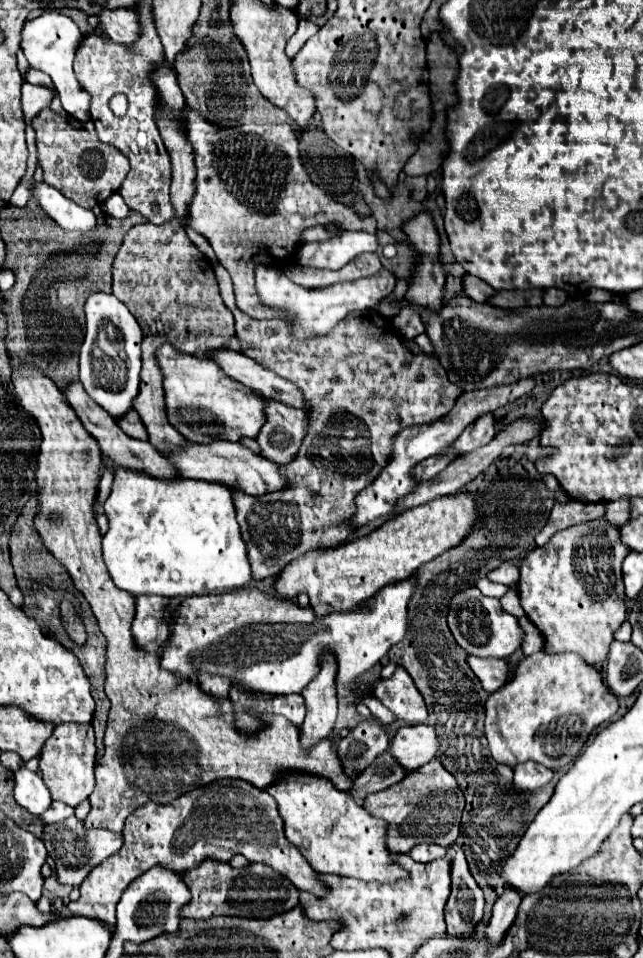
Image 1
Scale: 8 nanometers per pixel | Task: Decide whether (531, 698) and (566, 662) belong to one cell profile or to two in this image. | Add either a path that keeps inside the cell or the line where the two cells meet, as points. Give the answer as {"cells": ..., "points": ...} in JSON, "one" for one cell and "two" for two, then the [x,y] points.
{"cells":"one","points":[[528,690]]}

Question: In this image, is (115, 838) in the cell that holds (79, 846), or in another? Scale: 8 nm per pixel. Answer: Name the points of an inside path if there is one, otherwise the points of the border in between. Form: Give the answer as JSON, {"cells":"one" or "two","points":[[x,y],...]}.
{"cells":"one","points":[[97,844]]}

